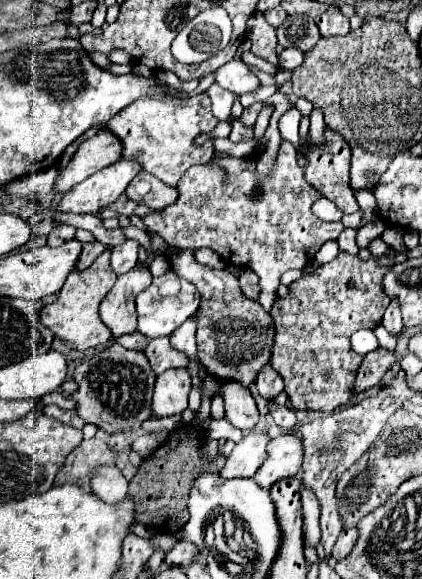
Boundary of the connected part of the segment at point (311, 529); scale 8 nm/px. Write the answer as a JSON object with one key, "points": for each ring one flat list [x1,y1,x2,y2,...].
{"points":[[305,487,301,491,301,505,303,505,303,533,309,547,317,547,321,533,319,533,319,503,315,495]]}

